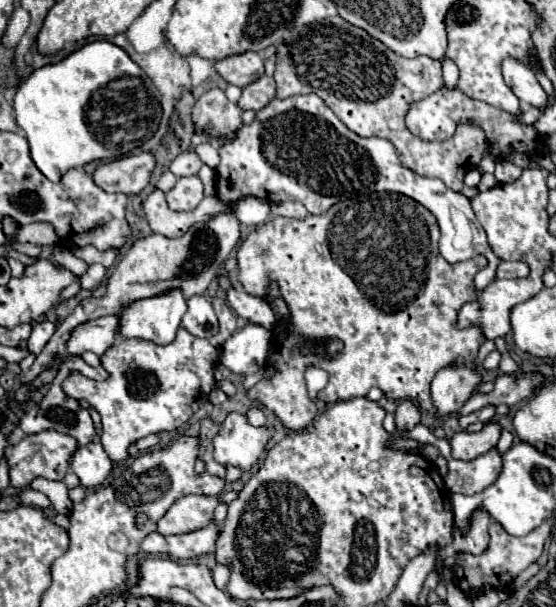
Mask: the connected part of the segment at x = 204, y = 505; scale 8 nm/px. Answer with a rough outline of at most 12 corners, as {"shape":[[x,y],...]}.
{"shape":[[184,496],[158,522],[158,532],[188,534],[210,524],[224,496]]}

